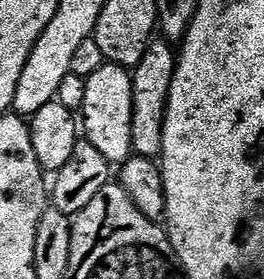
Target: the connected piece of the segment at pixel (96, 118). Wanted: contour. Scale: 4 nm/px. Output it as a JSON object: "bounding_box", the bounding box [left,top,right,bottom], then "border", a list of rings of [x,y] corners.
{"bounding_box":[80,64,134,166],"border":[[[104,64],[100,67],[100,71],[92,71],[92,75],[86,78],[86,86],[84,87],[84,103],[80,110],[80,129],[84,134],[85,140],[92,143],[92,147],[96,147],[96,151],[100,151],[100,155],[104,155],[104,159],[108,159],[111,166],[121,166],[123,162],[129,160],[134,153],[132,147],[132,73],[129,68],[121,65]]]}

